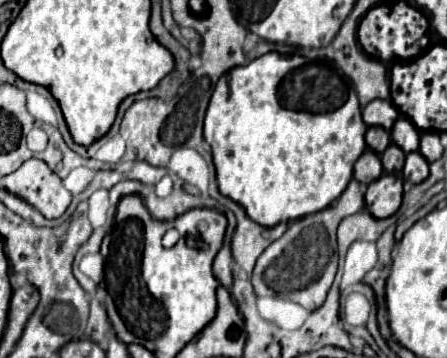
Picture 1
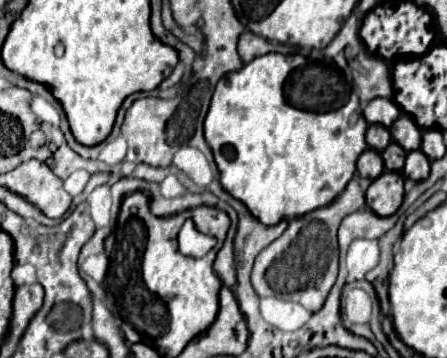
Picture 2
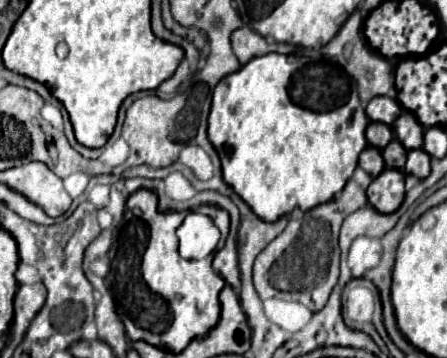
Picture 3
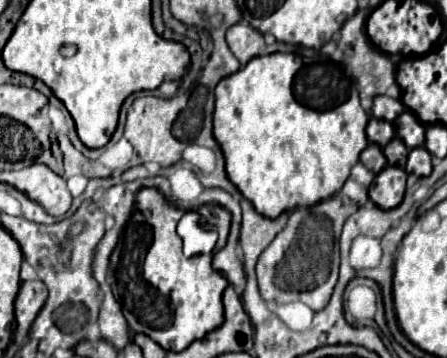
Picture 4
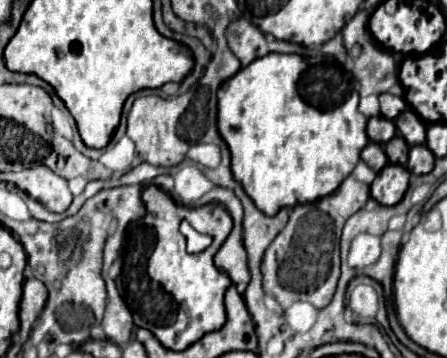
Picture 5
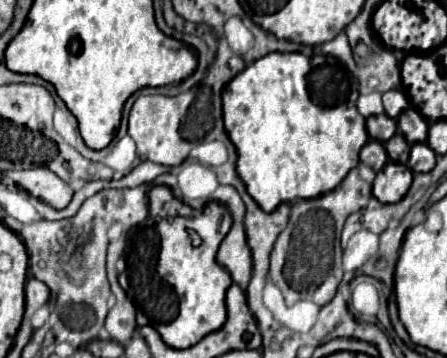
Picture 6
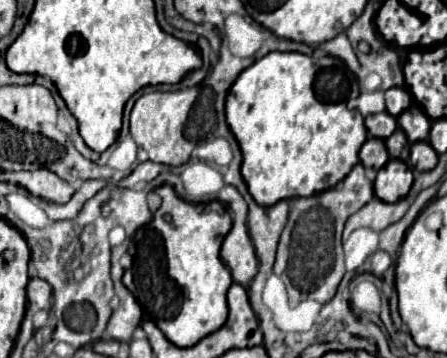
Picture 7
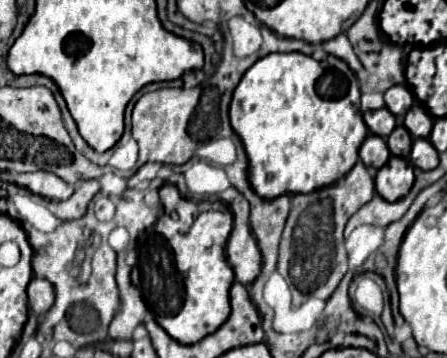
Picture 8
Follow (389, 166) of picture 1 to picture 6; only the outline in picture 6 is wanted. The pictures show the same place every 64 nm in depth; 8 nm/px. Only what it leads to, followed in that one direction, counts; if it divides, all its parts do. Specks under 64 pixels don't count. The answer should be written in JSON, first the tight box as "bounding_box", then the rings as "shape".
{"bounding_box":[384,132,410,164],"shape":[[[400,132],[396,136],[392,136],[392,140],[388,140],[384,146],[386,146],[386,152],[392,162],[400,162],[400,164],[408,162],[410,144],[408,144],[408,140],[404,140],[404,136],[400,136]]]}

